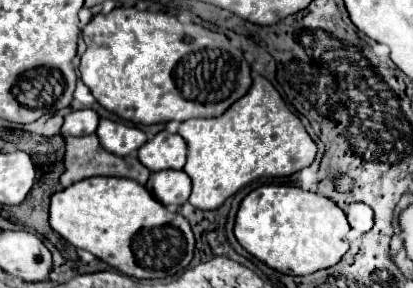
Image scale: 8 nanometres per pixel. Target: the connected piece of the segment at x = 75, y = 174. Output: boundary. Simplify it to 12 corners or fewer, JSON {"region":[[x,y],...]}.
{"region":[[96,135],[66,137],[64,187],[88,177],[146,183],[138,157],[106,151]]}

